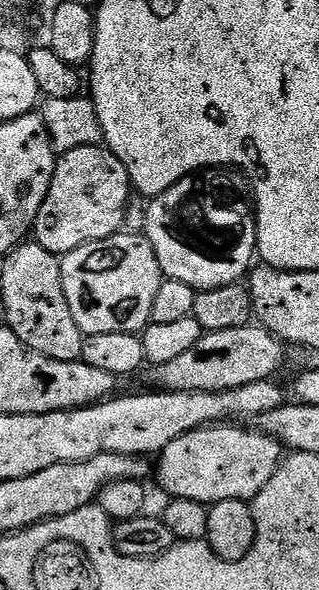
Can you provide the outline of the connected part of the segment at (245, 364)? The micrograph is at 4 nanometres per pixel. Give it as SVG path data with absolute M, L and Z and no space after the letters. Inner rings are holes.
M250 324L239 328L227 328L223 332L210 330L202 333L195 348L181 353L168 364L149 366L150 387L164 392L213 392L230 390L243 384L255 384L274 377L273 374L285 358L286 347L281 339L260 324Z

